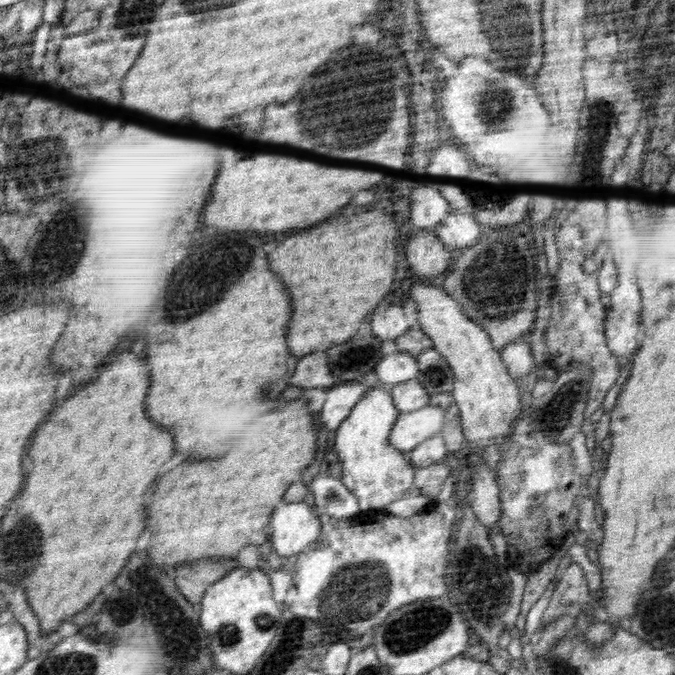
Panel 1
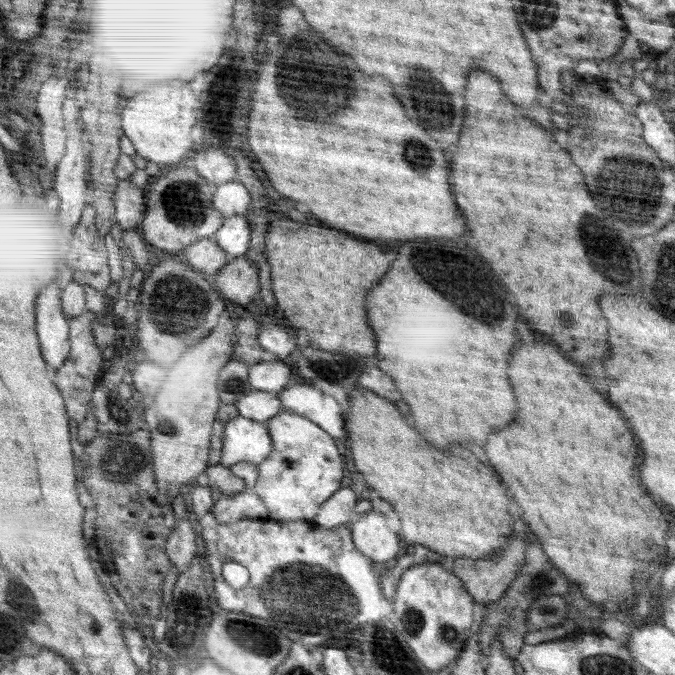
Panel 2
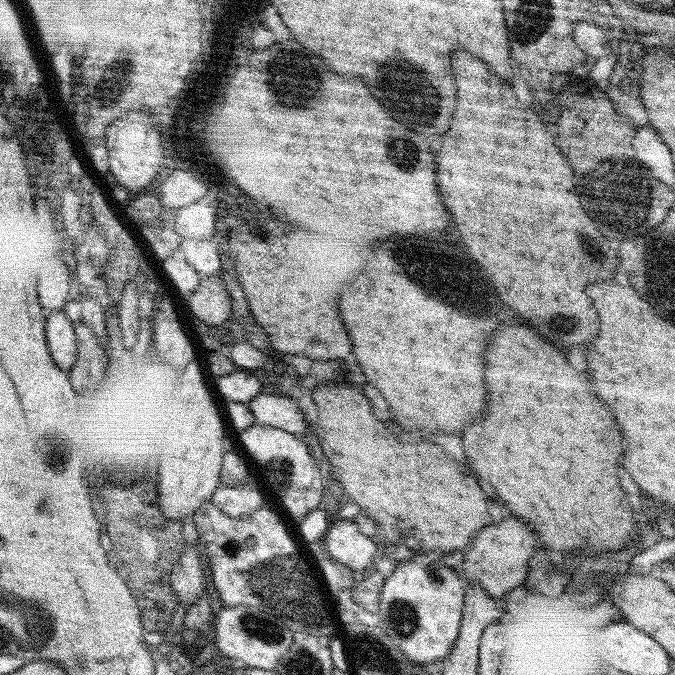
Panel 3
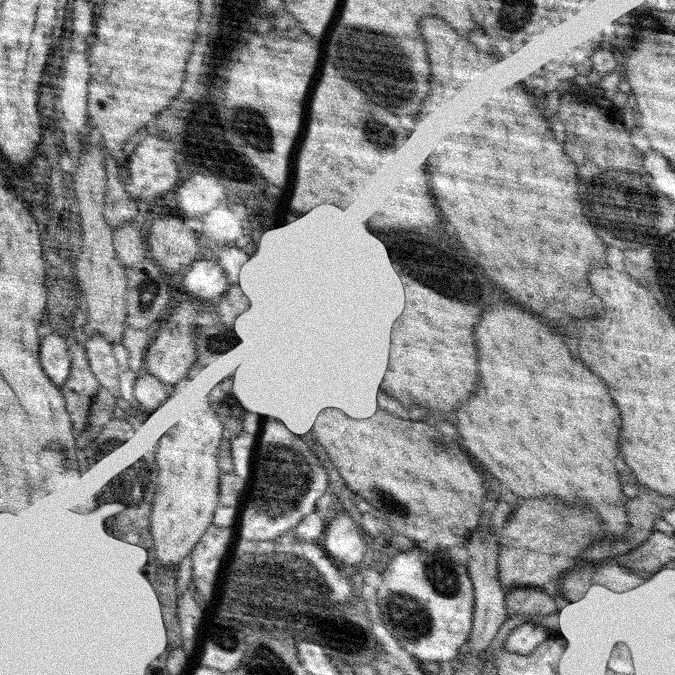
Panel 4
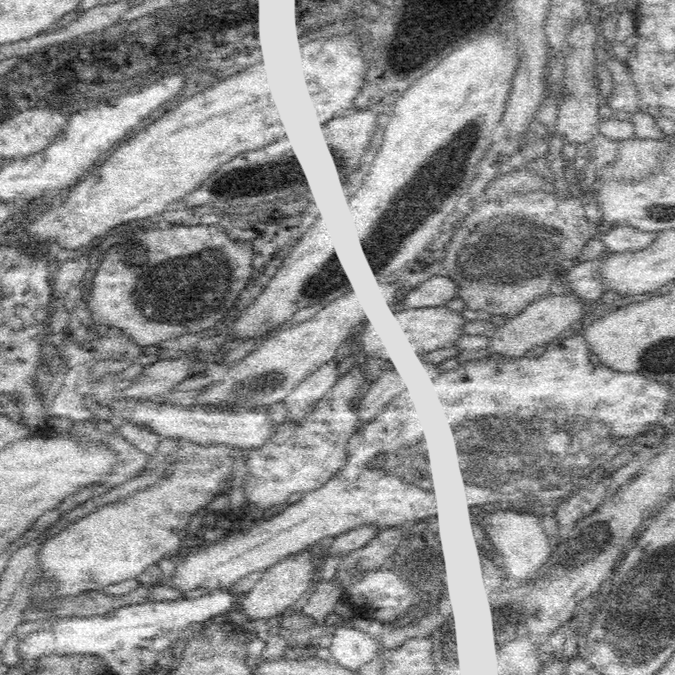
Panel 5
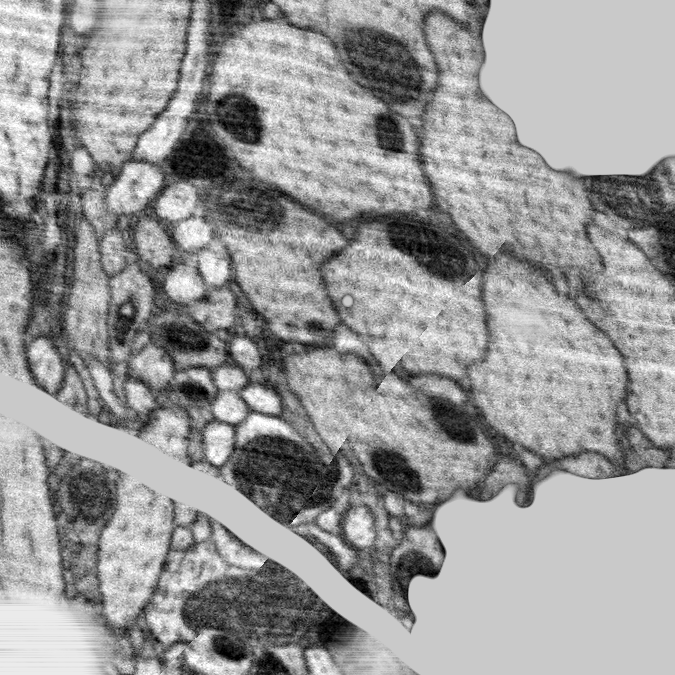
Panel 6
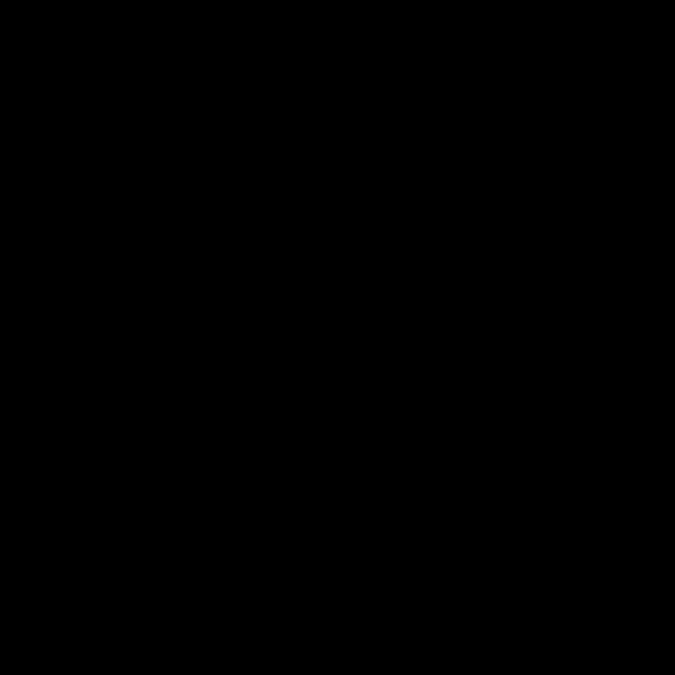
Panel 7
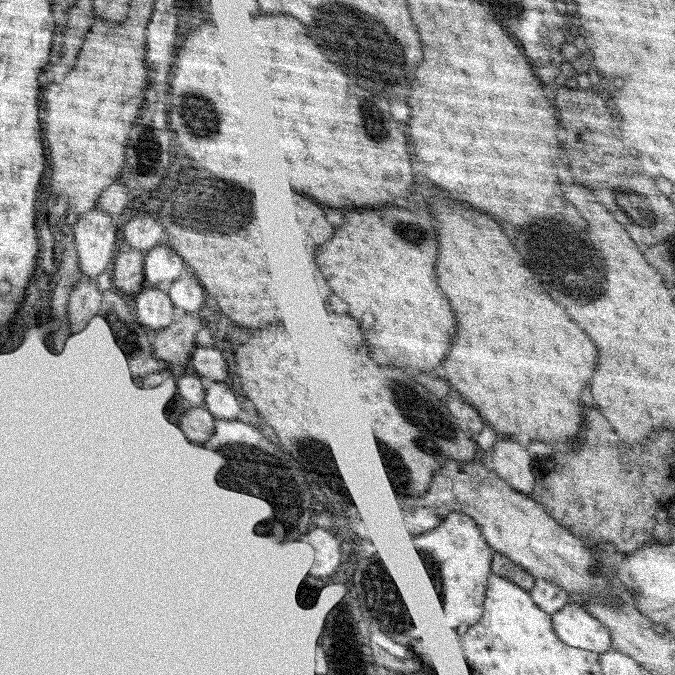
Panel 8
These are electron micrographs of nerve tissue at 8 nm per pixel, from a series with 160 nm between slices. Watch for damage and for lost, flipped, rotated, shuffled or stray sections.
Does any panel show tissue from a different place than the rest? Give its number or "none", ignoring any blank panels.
5

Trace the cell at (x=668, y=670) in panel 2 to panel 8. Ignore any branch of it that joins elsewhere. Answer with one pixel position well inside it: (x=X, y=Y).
(x=574, y=625)

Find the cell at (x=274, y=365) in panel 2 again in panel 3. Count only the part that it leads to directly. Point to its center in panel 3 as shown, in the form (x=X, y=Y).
(x=238, y=386)

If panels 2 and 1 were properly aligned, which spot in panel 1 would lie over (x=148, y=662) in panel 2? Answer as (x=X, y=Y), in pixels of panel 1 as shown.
(x=527, y=656)

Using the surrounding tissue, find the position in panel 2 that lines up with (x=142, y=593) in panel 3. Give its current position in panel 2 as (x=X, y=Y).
(x=130, y=599)

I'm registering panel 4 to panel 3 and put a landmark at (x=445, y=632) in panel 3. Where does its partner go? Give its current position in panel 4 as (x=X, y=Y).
(x=456, y=641)

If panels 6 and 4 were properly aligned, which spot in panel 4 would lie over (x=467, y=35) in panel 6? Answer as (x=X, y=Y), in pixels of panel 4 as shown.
(x=450, y=24)

